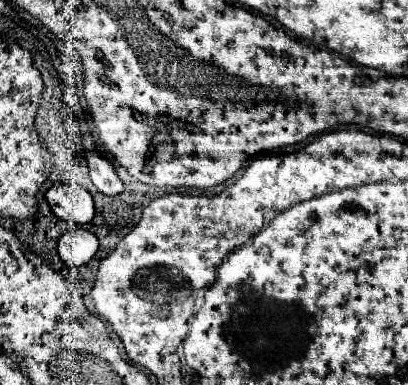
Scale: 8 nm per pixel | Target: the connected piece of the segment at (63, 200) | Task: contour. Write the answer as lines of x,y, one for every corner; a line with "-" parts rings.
61,184
53,186
47,192
47,202
53,214
71,226
81,226
93,220
93,198
91,194
75,184

